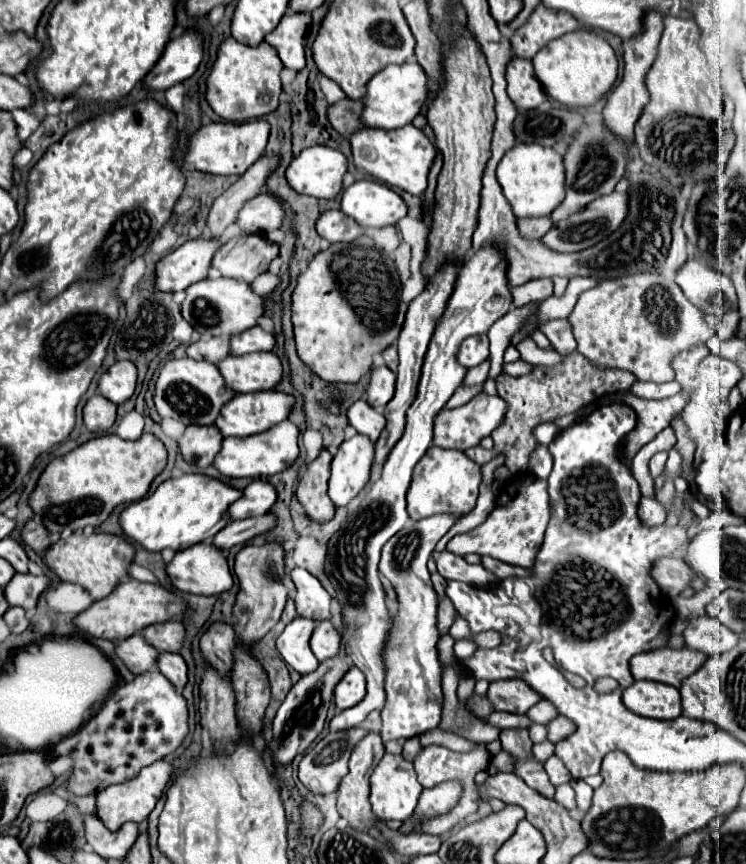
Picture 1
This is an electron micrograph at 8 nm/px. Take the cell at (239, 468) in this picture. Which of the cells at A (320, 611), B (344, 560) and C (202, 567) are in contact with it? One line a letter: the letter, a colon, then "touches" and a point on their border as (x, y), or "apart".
A: apart
B: apart
C: apart

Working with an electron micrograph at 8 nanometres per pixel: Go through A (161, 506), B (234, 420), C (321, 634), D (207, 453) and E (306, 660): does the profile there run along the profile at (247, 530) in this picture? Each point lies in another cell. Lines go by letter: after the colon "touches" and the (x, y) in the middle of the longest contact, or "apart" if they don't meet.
A: touches (219, 530)
B: apart
C: apart
D: apart
E: apart

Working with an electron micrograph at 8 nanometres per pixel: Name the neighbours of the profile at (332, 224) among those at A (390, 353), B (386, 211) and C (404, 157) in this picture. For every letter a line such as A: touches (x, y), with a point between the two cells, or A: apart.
A: apart
B: touches (351, 218)
C: apart

